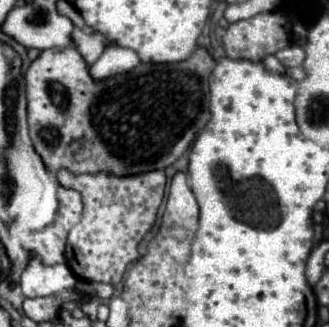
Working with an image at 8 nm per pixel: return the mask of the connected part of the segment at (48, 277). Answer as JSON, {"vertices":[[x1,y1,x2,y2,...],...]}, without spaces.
{"vertices":[[31,256,31,262,21,276,21,290,25,298,53,296,55,292,73,288,75,284,77,278,67,264,45,266,37,256]]}

